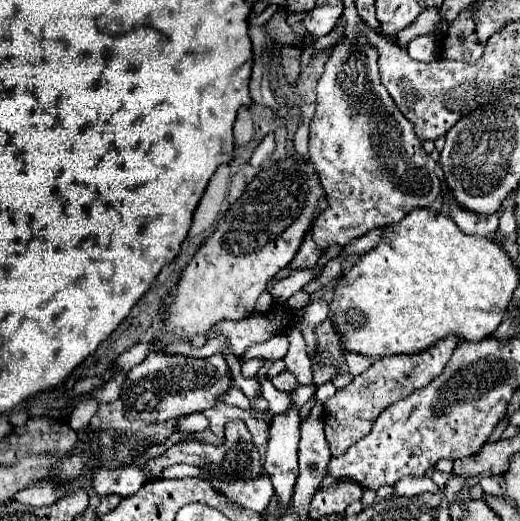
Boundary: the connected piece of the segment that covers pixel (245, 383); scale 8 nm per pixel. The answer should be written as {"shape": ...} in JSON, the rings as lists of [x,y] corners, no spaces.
{"shape":[[[236,366],[236,368],[232,368],[232,378],[234,378],[234,384],[239,388],[244,390],[244,394],[246,397],[252,401],[257,396],[261,396],[260,385],[255,378],[244,378],[242,374],[240,374],[240,366]]]}

